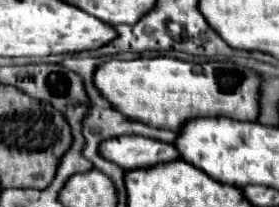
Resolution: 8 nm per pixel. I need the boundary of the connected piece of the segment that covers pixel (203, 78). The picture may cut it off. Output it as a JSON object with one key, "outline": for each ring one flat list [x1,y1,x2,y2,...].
{"outline":[[172,57,132,59,132,61,116,61,116,59,112,59,112,61,106,61,106,63,98,65,98,69,94,71,94,85,100,89,100,93,104,93,104,99,108,99,112,107,116,107,116,109,120,109,120,113,124,113,124,117,132,117,132,121,144,121,146,125,152,125,152,127,158,127,158,129,178,131,184,125,184,121,194,119,198,115,202,115,202,117,232,117,232,119,238,119,238,121,256,121,256,117,258,117,258,87,260,87,260,79,252,69,236,67,236,65,232,67,232,63,202,63,202,65,196,65,196,63,186,63,186,61,172,59]]}

